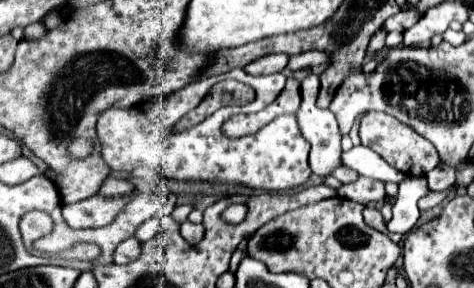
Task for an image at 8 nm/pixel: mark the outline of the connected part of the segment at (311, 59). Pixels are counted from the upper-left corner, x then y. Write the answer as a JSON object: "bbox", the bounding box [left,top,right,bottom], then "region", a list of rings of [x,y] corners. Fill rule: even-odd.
{"bbox":[286,51,328,71],"region":[[[306,51],[306,53],[292,55],[286,67],[296,71],[296,69],[310,69],[314,65],[324,65],[324,63],[328,63],[328,55],[324,55],[322,51]]]}

